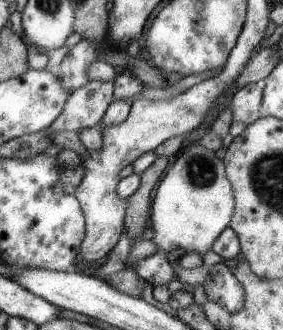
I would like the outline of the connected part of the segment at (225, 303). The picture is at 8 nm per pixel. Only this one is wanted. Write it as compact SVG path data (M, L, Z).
M225 263L212 266L210 278L203 287L210 301L219 303L231 313L237 312L243 306L246 296L243 285Z

